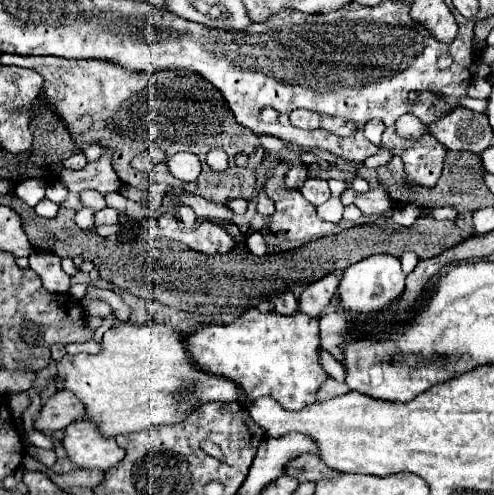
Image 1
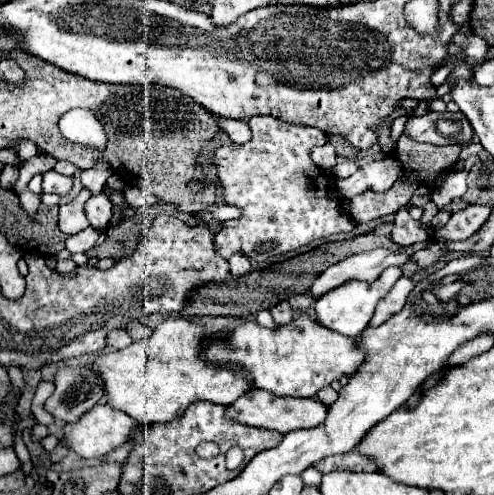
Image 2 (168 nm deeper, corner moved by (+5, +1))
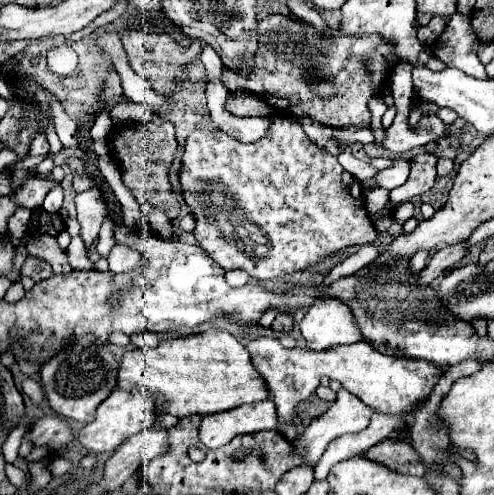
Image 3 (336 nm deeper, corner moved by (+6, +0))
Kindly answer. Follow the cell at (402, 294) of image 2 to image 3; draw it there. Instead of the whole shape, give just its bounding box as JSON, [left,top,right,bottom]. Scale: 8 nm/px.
[423,242,469,282]

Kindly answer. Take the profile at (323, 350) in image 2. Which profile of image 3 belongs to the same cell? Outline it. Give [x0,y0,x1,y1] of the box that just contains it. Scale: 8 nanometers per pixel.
[247,338,443,430]

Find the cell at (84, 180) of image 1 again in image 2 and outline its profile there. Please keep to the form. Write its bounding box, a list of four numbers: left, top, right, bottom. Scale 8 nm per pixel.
[42,171,74,195]

